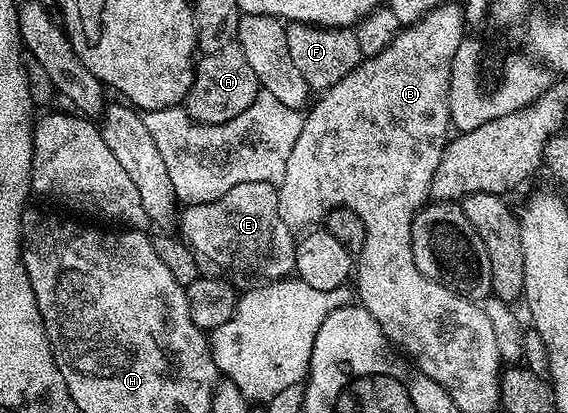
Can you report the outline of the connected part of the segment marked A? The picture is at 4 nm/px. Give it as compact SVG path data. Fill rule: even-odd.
M239 43L222 45L218 53L204 55L195 64L192 84L188 90L186 110L190 118L197 123L225 123L238 113L242 113L256 100L262 88L258 77L254 77L254 69L250 69L250 61L246 61L246 53L242 53Z

